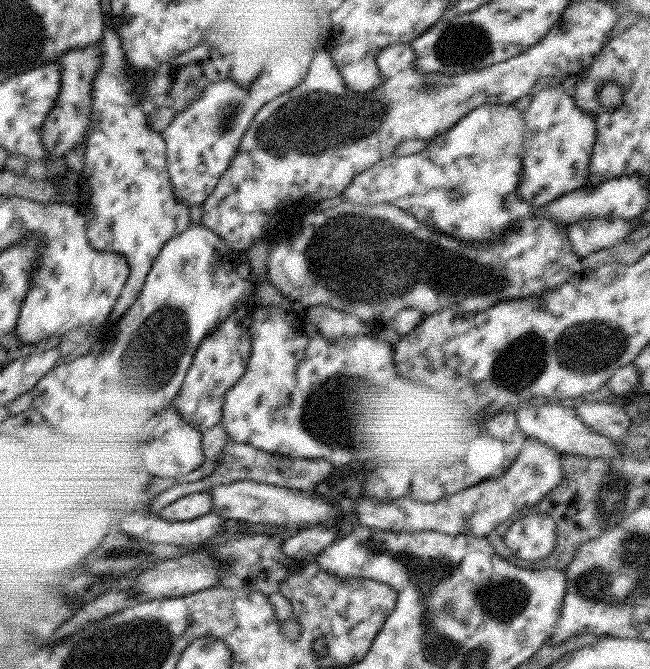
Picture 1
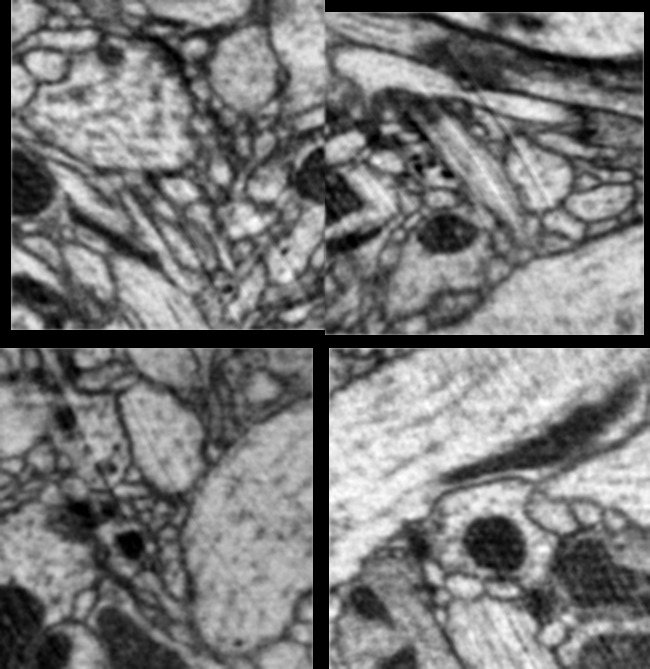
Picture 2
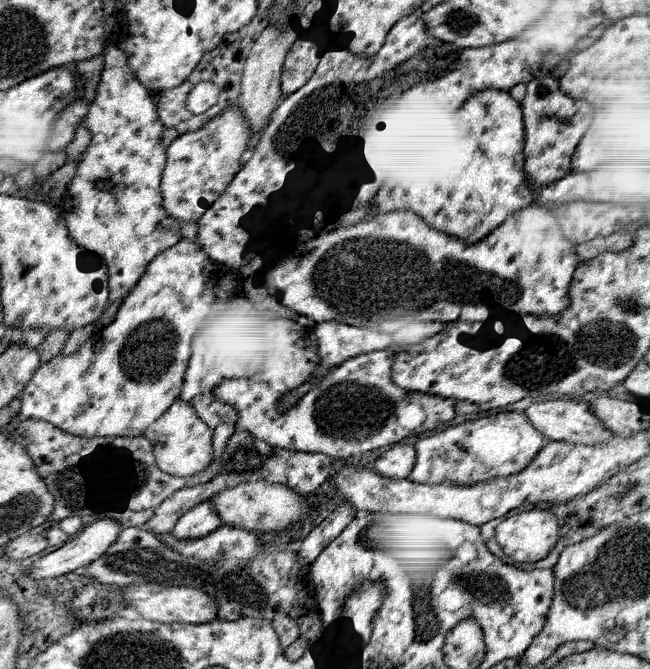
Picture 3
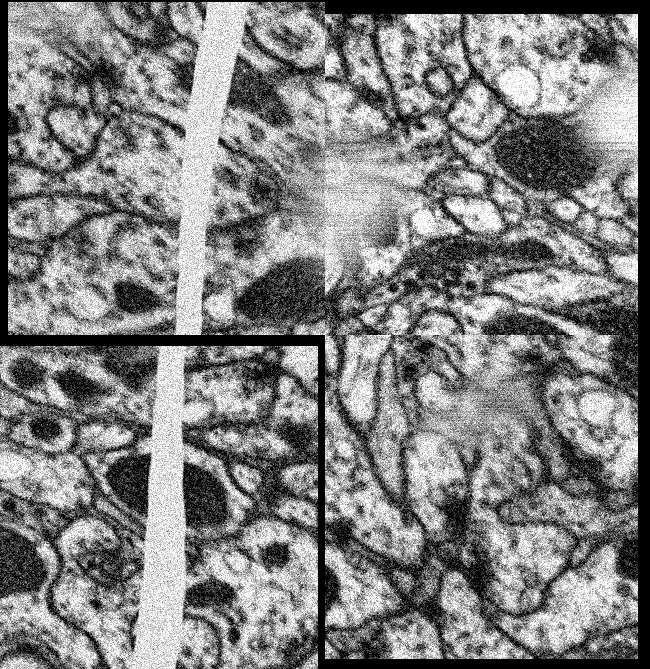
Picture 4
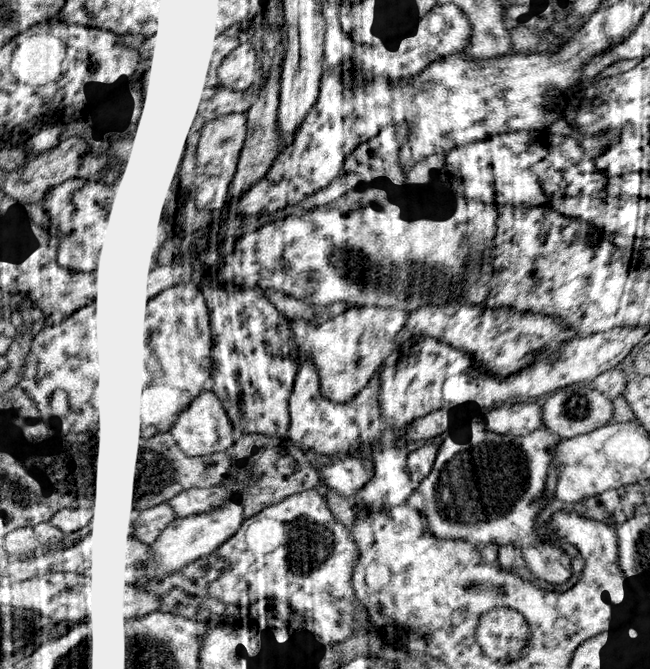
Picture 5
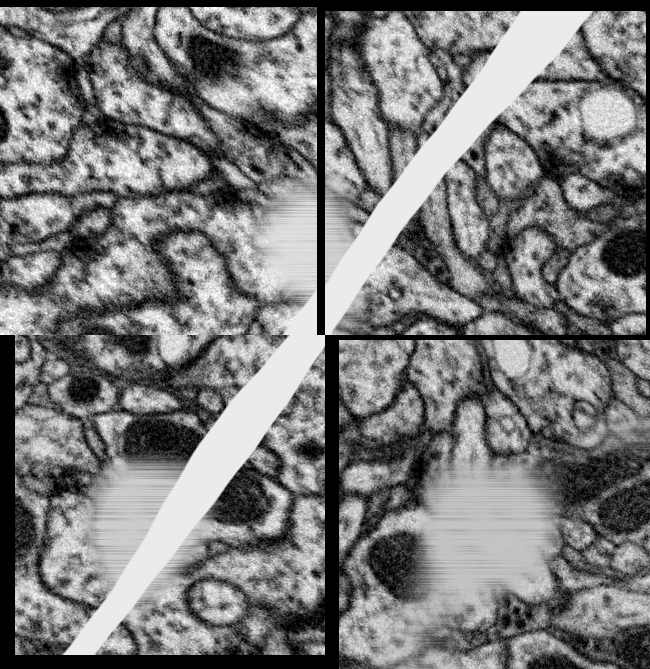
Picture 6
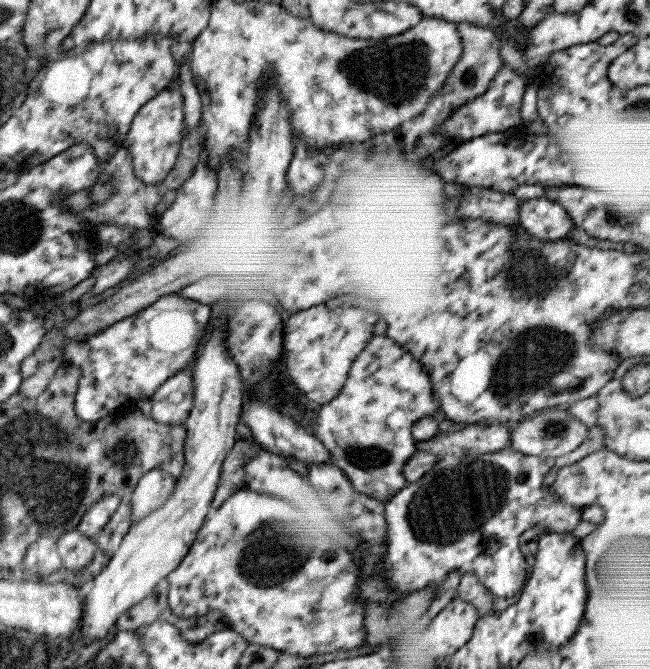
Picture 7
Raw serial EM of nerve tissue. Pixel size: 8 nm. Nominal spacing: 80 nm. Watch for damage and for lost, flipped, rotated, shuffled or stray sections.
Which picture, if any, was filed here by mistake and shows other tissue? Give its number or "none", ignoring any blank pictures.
2

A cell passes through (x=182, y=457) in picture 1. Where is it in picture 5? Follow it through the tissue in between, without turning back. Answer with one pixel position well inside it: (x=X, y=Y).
(x=207, y=429)

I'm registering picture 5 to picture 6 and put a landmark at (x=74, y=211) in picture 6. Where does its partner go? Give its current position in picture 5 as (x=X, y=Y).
(x=592, y=208)

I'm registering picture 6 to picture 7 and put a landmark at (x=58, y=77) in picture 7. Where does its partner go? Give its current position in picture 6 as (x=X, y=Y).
(x=620, y=111)

